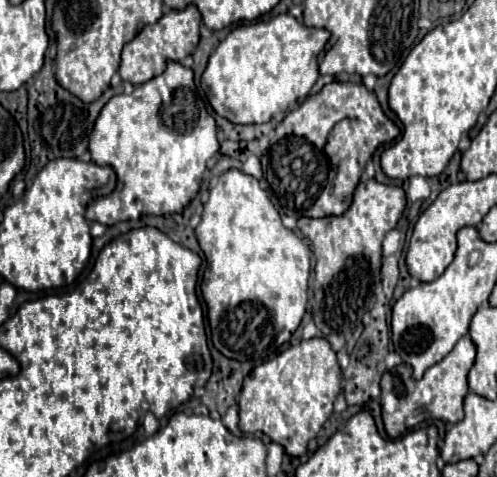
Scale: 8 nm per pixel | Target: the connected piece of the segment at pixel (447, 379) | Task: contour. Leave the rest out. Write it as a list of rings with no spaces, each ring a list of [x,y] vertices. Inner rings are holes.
[[[464,336],[442,362],[426,370],[422,380],[414,380],[410,366],[406,364],[400,364],[394,370],[384,372],[380,382],[382,398],[394,396],[398,400],[398,406],[394,412],[382,412],[386,434],[390,438],[398,438],[406,434],[410,428],[414,428],[416,424],[420,424],[422,420],[426,420],[428,416],[444,420],[448,424],[456,424],[458,420],[462,420],[464,416],[462,404],[468,394],[468,372],[474,366],[474,360],[476,360],[476,346],[470,336]]]

